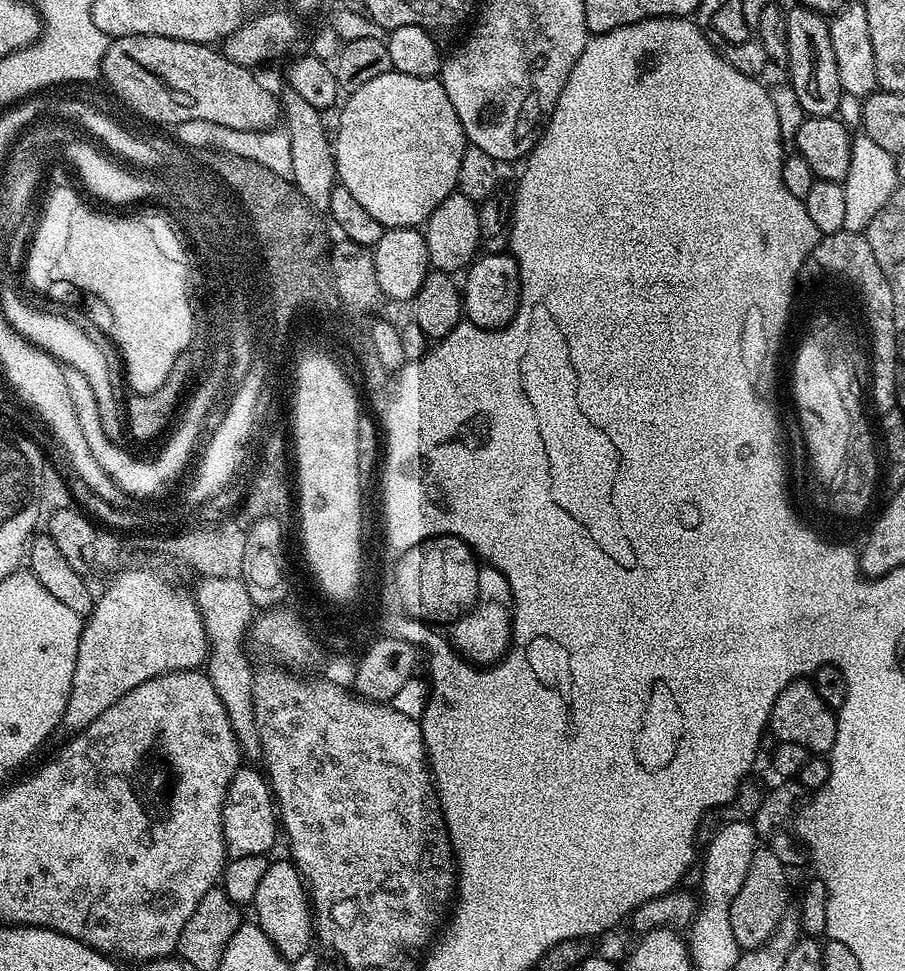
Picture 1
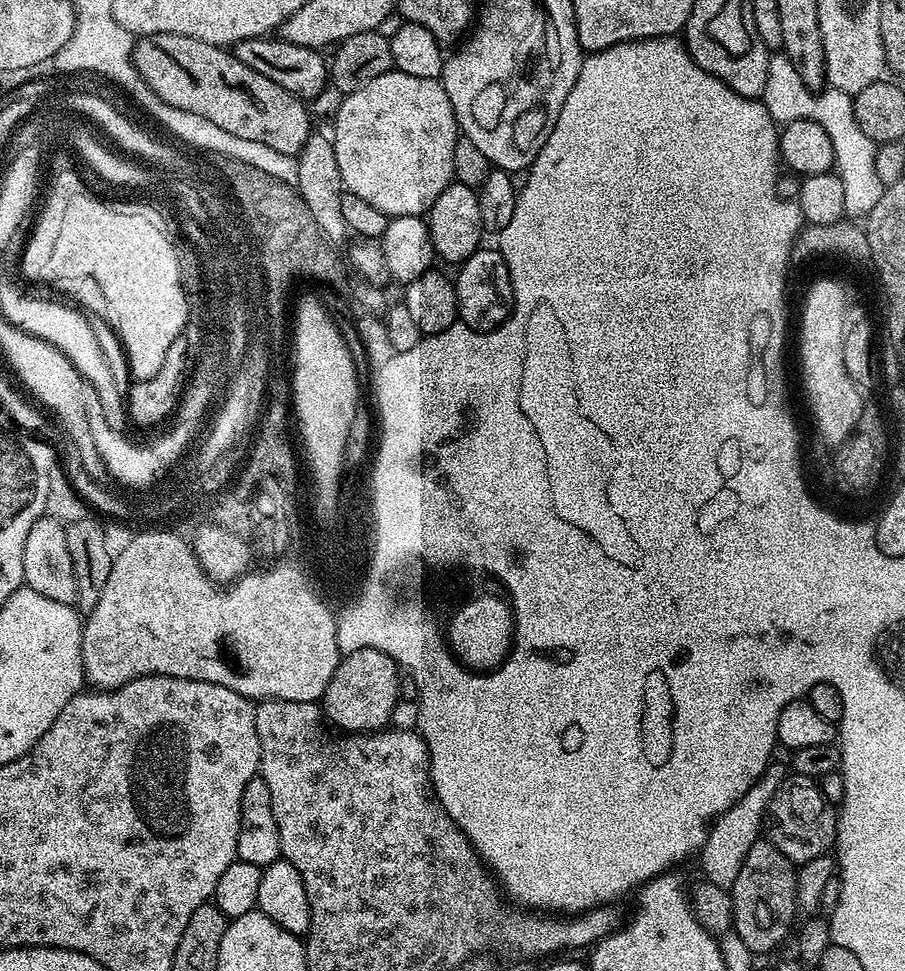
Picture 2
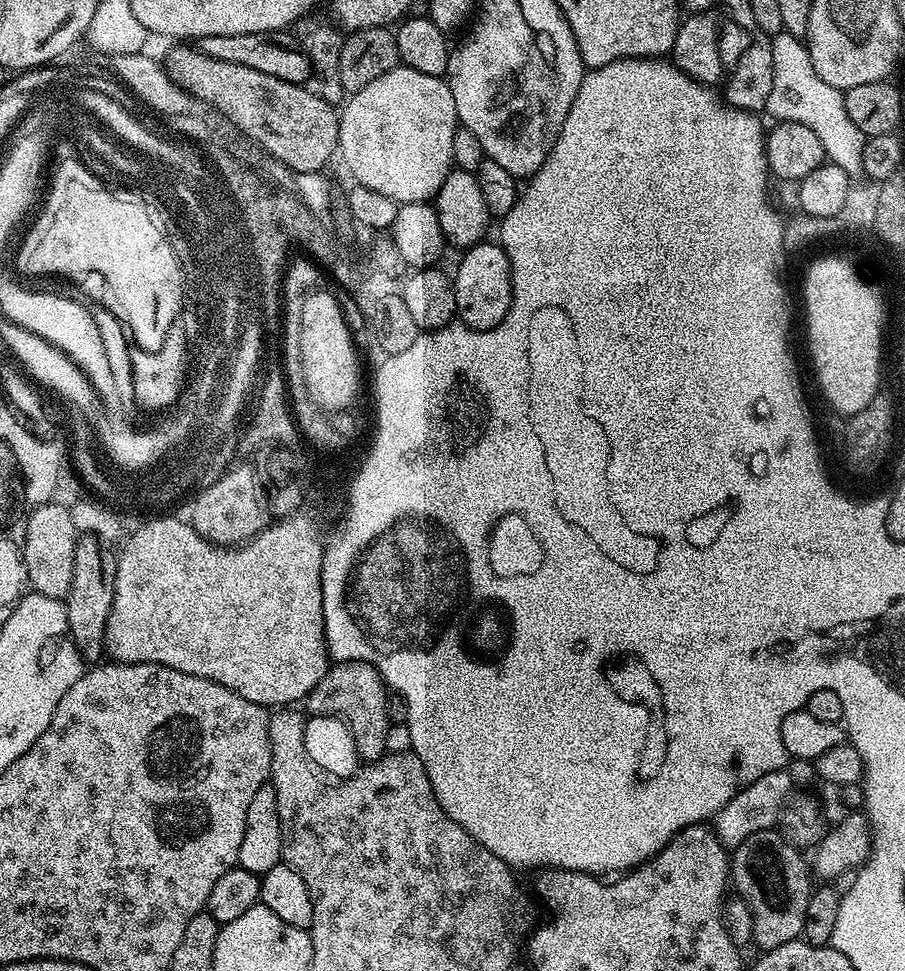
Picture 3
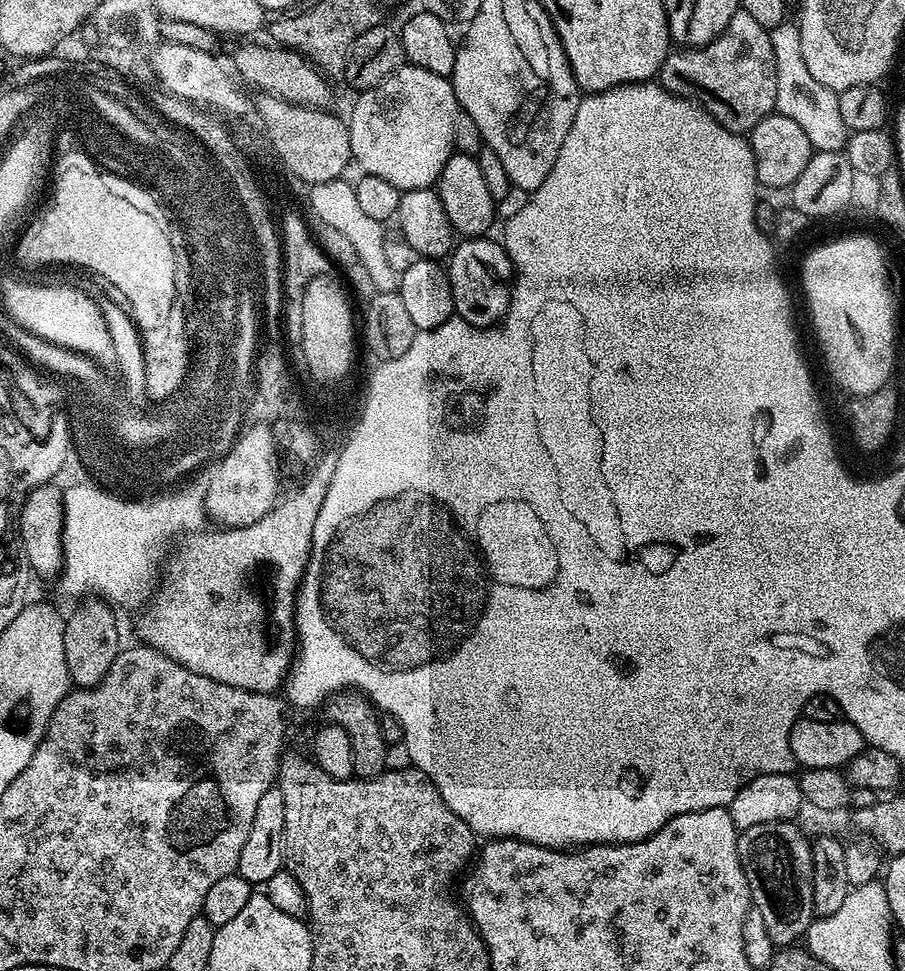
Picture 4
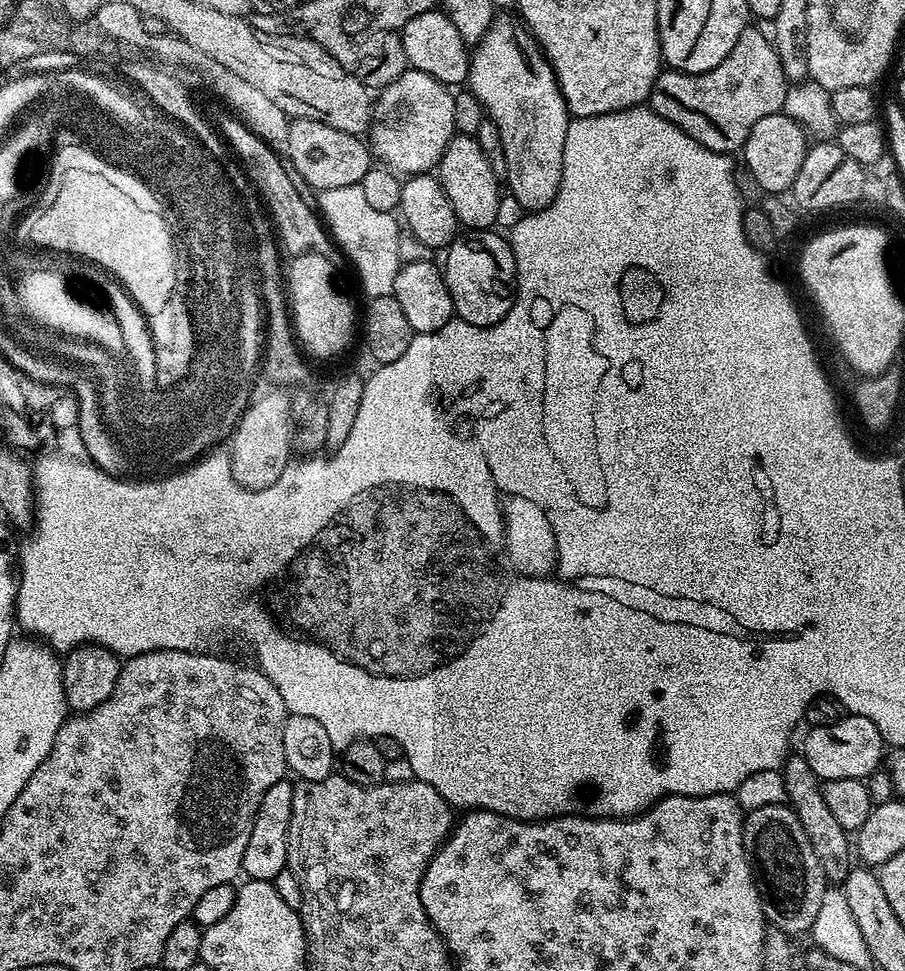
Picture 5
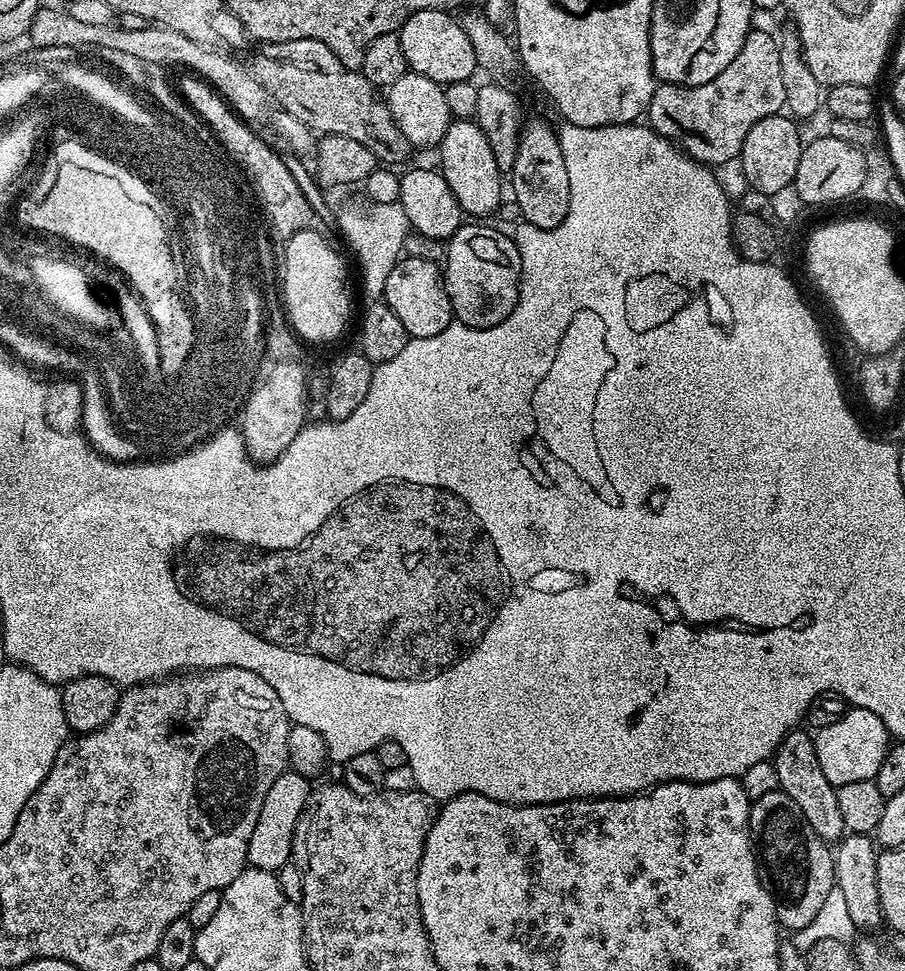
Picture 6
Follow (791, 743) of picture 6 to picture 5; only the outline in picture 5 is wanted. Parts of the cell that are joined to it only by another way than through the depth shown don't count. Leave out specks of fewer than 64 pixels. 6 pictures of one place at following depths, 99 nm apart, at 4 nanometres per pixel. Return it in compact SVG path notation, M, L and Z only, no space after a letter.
M802 754L789 755L788 759L782 765L784 773L784 794L787 803L796 811L798 822L802 822L802 830L806 830L806 838L810 838L810 846L814 846L814 854L818 854L818 862L824 871L824 879L829 885L843 885L844 880L848 877L850 863L848 864L848 855L851 857L854 852L853 845L850 843L850 832L843 828L841 823L834 818L826 801L823 798L822 781L810 770L810 762Z

